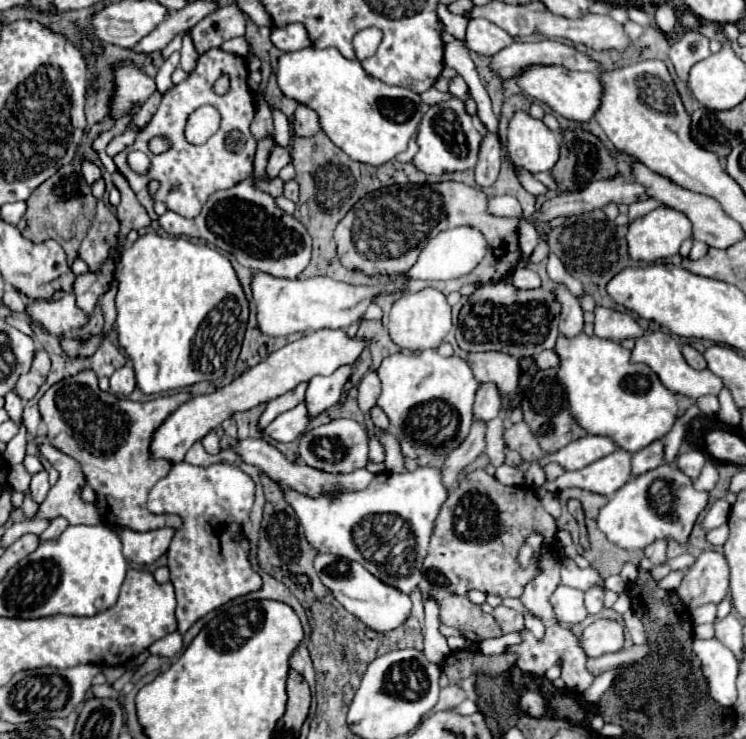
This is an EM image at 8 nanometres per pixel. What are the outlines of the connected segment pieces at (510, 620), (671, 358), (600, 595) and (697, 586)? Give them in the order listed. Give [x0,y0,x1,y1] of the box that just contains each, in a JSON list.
[[494,605,524,633],[632,331,718,401],[586,585,604,615],[678,551,728,609]]

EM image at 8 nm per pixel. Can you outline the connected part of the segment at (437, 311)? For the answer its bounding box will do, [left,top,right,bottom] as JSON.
[388,289,452,353]

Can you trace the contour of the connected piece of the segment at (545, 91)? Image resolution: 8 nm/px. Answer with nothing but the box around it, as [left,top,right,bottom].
[518,67,602,121]

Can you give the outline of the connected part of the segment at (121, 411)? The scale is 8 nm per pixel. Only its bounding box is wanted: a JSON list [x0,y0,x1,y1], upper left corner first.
[40,369,188,531]

